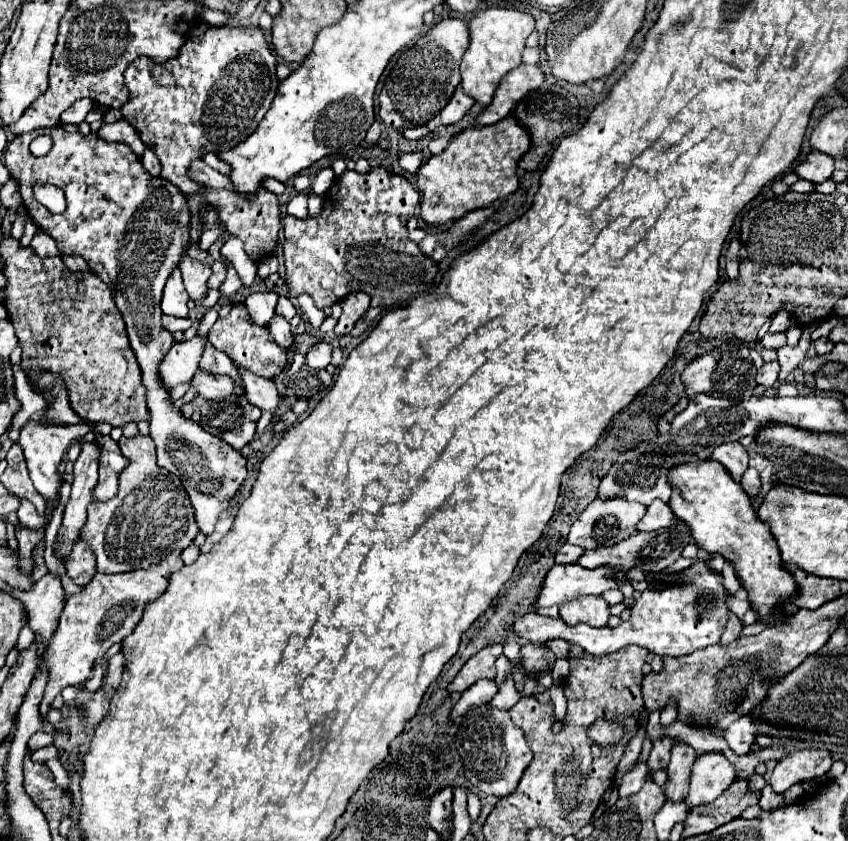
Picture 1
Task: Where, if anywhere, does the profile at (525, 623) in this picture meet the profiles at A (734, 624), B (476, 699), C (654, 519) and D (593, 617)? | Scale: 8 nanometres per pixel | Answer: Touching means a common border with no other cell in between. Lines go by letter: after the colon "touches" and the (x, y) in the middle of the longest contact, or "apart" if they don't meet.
A: touches (724, 627)
B: apart
C: apart
D: touches (581, 622)

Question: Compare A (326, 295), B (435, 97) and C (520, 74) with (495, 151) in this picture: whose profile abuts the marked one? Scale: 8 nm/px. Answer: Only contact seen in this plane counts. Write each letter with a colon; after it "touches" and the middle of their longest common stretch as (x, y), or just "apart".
A: touches (419, 199)
B: apart
C: touches (495, 123)

